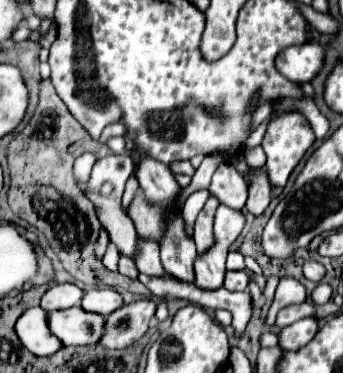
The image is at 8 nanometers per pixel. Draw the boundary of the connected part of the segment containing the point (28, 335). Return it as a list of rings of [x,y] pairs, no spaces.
[[[42,307],[28,309],[18,321],[16,321],[16,333],[22,341],[22,345],[32,351],[34,355],[54,355],[64,345],[60,339],[48,331],[48,313]]]

